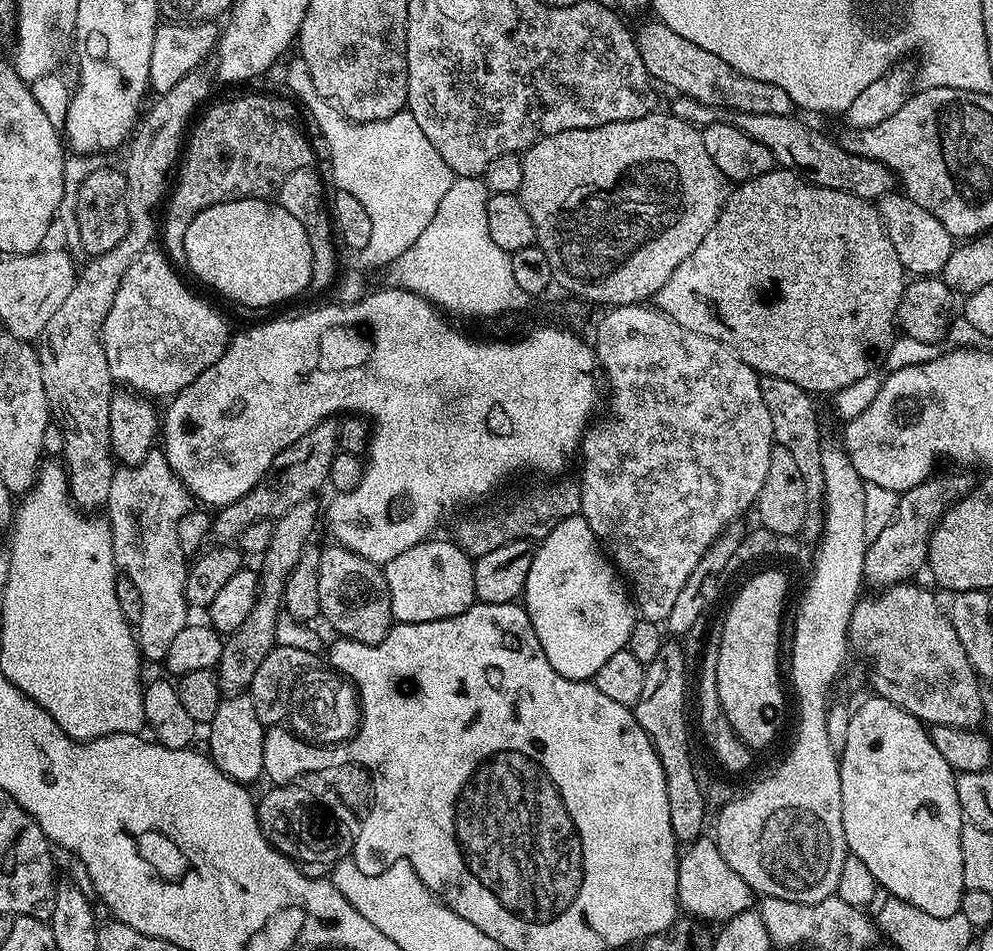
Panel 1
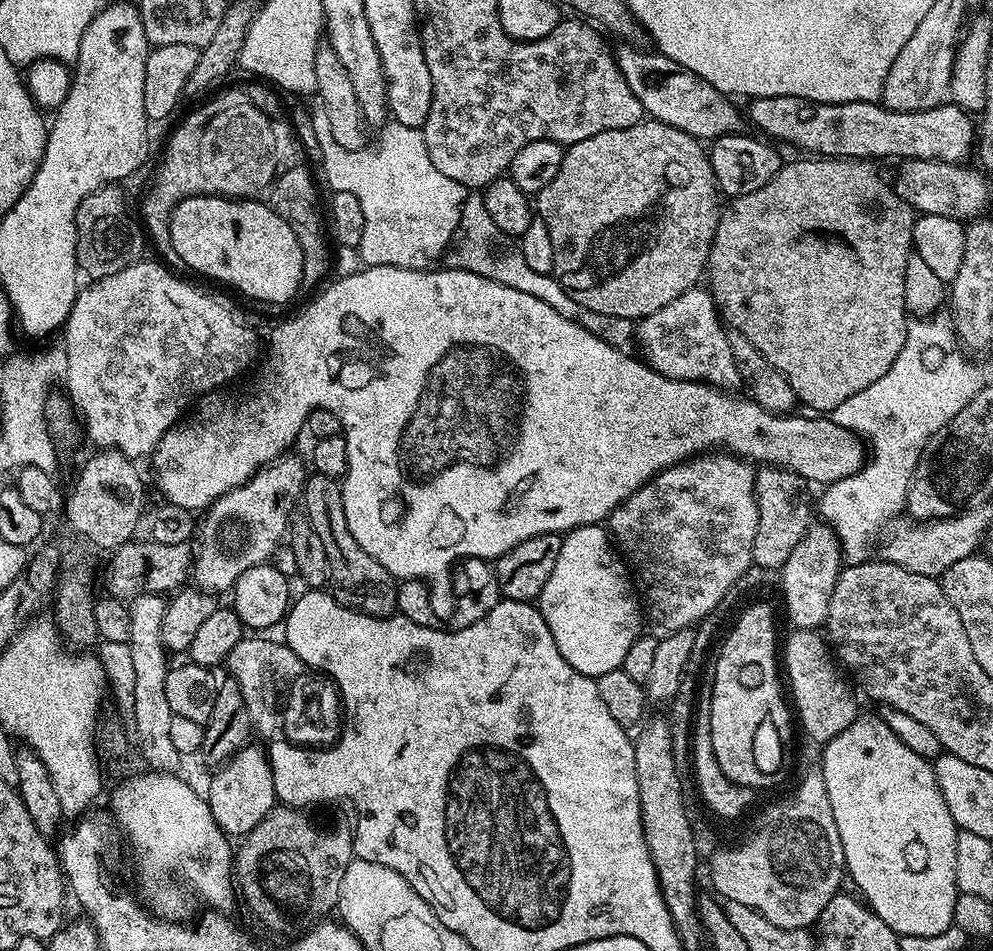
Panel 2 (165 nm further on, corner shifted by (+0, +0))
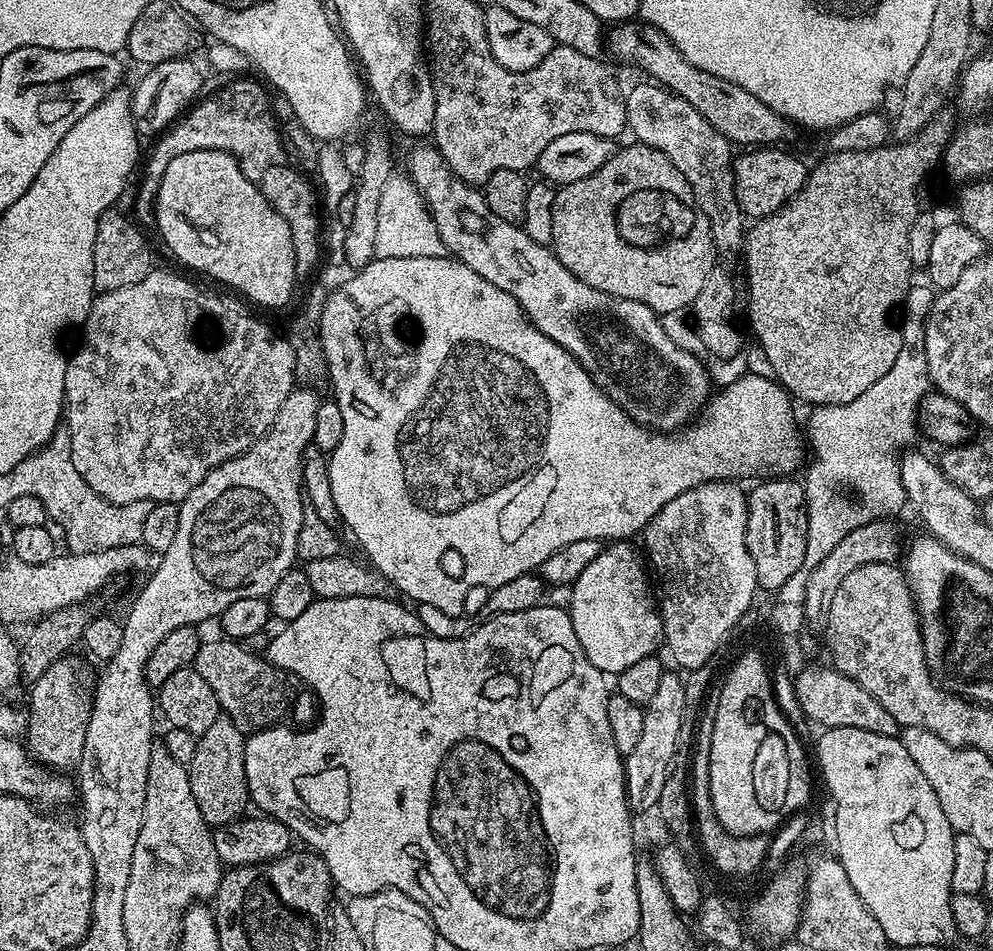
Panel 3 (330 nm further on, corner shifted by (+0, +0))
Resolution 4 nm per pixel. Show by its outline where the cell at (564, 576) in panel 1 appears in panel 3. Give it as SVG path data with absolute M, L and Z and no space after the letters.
M612 542L607 545L594 562L578 574L578 578L570 586L572 597L566 601L570 618L574 622L574 634L578 634L578 642L582 642L582 650L594 666L605 674L619 674L626 666L634 666L634 662L653 655L656 647L661 647L664 634L664 623L660 621L658 600L648 593L648 576L644 573L645 561L632 542Z

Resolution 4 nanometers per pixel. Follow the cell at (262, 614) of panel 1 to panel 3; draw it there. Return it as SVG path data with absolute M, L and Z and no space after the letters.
M220 715L196 741L196 749L191 760L187 761L190 790L202 818L213 829L220 828L241 819L245 815L244 807L249 807L246 766L244 765L245 733L234 726L230 716Z

